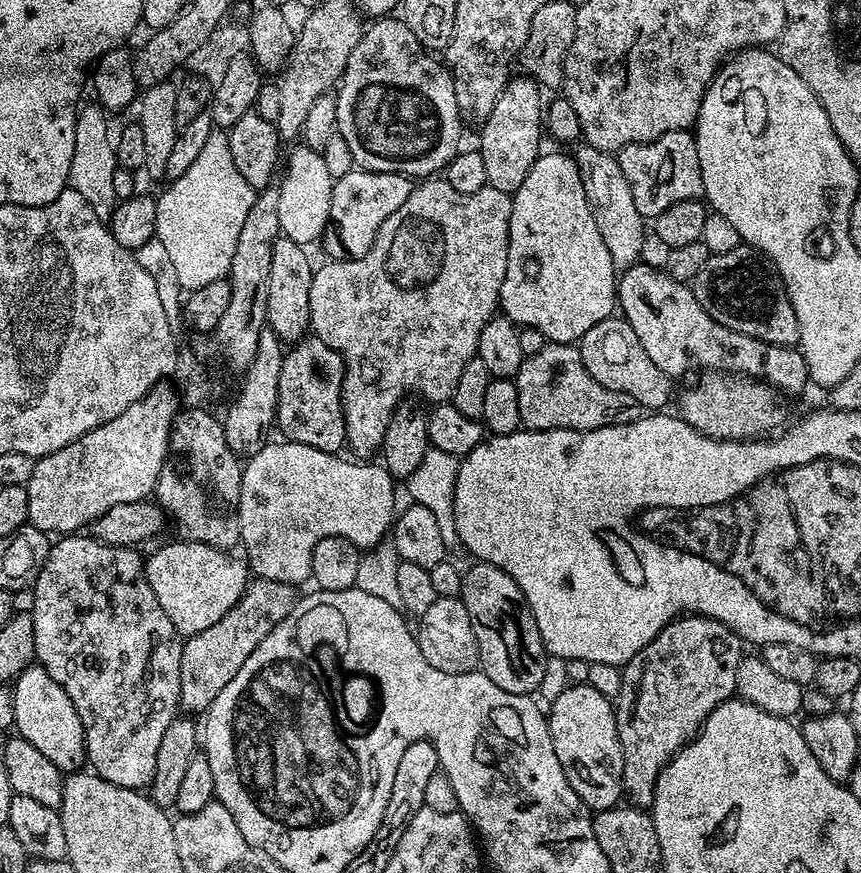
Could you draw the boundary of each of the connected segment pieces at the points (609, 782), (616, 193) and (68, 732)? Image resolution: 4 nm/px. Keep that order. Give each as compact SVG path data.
M592 682L583 684L569 683L558 698L550 701L547 709L548 729L562 762L562 770L574 786L574 794L590 810L615 808L621 803L624 791L624 748L618 738L616 710L611 699L608 700L595 688Z
M600 158L590 168L588 193L590 206L594 210L594 222L598 222L598 231L602 233L602 242L606 242L606 250L610 253L610 266L614 266L614 274L618 278L627 278L639 270L649 267L648 255L654 249L654 241L649 221L638 214L638 202L634 202L634 194L626 183L626 174L622 174L619 163L612 158Z
M39 666L27 668L21 676L16 677L11 690L14 728L18 735L26 738L30 746L36 747L41 754L46 754L46 758L50 758L60 772L81 771L88 758L84 727L66 690L62 690L62 686L58 686L58 682L54 682L54 678L50 678L50 674Z

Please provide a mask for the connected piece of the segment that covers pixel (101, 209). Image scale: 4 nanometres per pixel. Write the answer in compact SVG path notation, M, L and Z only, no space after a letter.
M85 103L76 113L74 158L70 158L68 182L78 194L82 194L82 198L86 198L86 202L90 202L90 208L99 220L109 223L118 203L114 194L114 174L119 164L112 134L107 130L107 115L99 103L91 103Z

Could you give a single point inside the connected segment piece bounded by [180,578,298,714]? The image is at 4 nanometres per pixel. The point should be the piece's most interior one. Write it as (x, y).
(210, 658)

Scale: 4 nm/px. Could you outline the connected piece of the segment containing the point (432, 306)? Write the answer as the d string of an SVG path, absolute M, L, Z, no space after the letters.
M447 175L431 176L415 184L405 193L396 207L396 211L378 226L378 234L374 234L374 246L370 246L370 254L357 260L344 260L340 264L332 264L315 273L312 277L312 293L310 294L310 326L311 339L322 345L336 360L336 404L340 415L340 447L343 459L353 464L374 464L380 459L382 442L386 438L386 430L390 422L409 406L424 408L425 413L435 412L437 408L451 405L454 394L458 394L458 386L462 382L462 374L471 364L480 358L480 347L485 334L494 327L500 311L500 291L504 281L504 271L508 265L508 235L512 225L512 192L507 188L499 188L489 182L482 190L458 190Z

